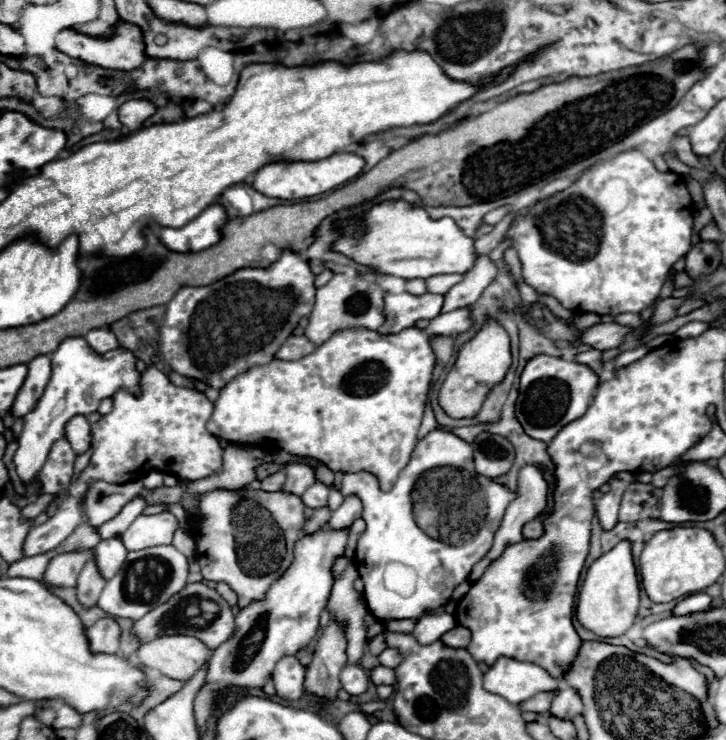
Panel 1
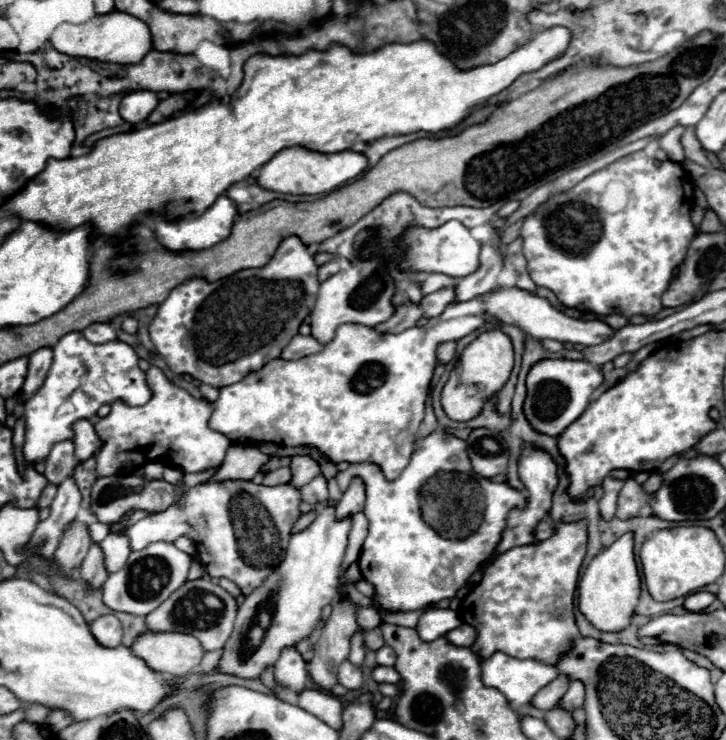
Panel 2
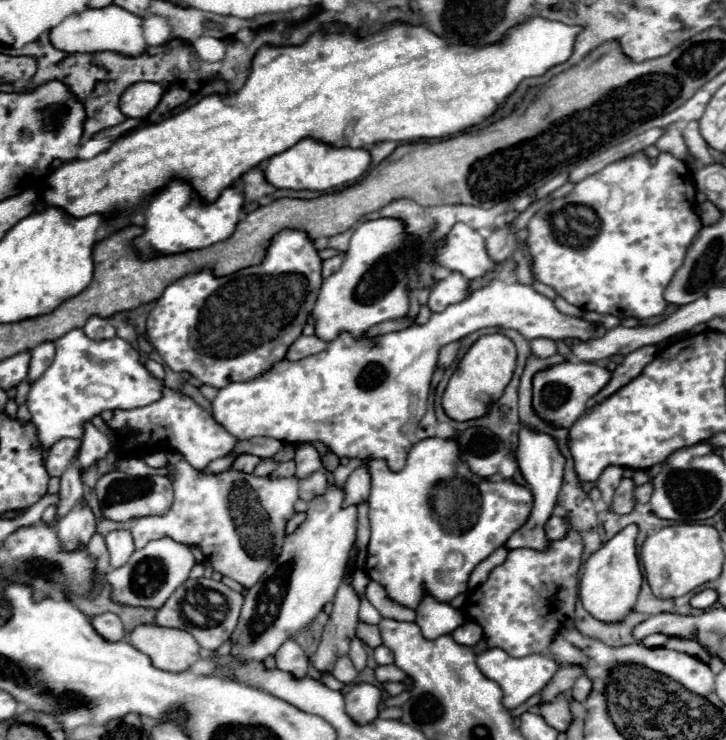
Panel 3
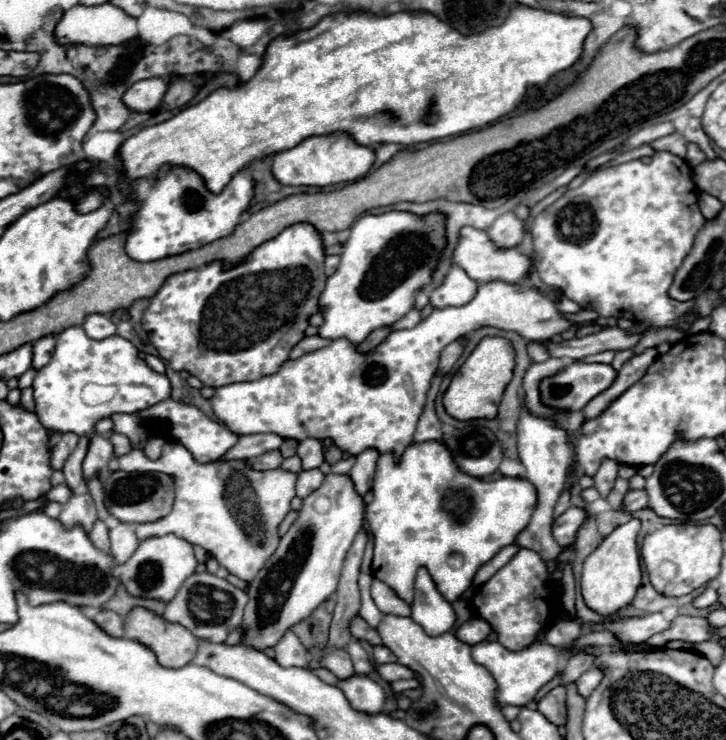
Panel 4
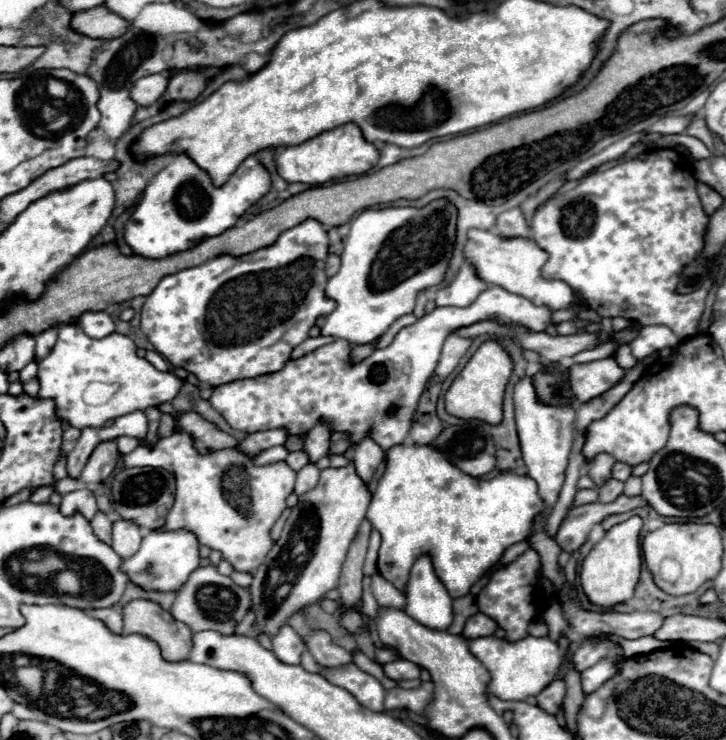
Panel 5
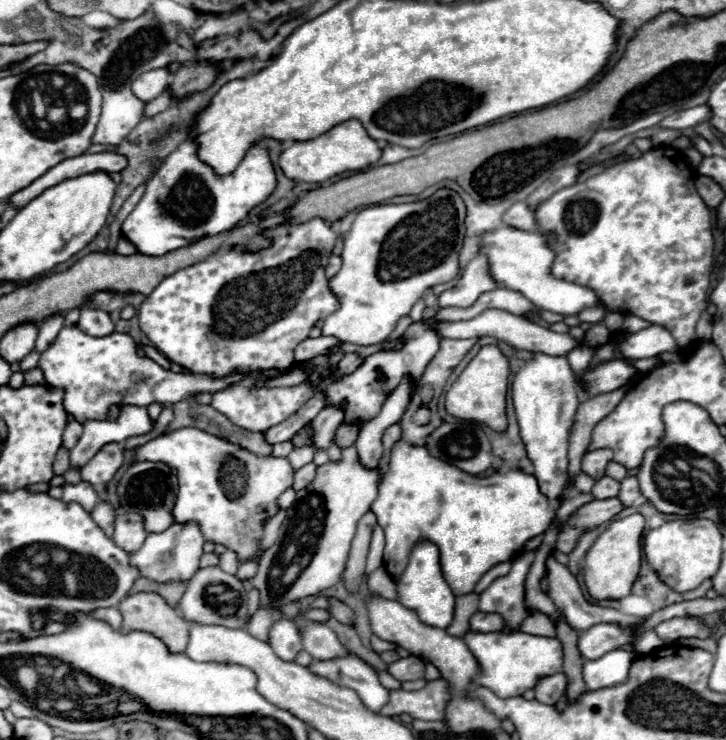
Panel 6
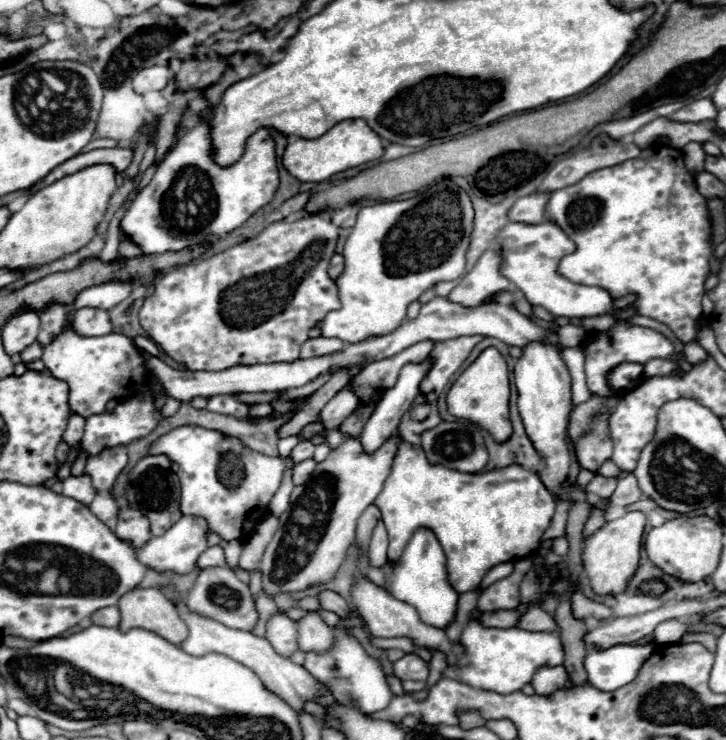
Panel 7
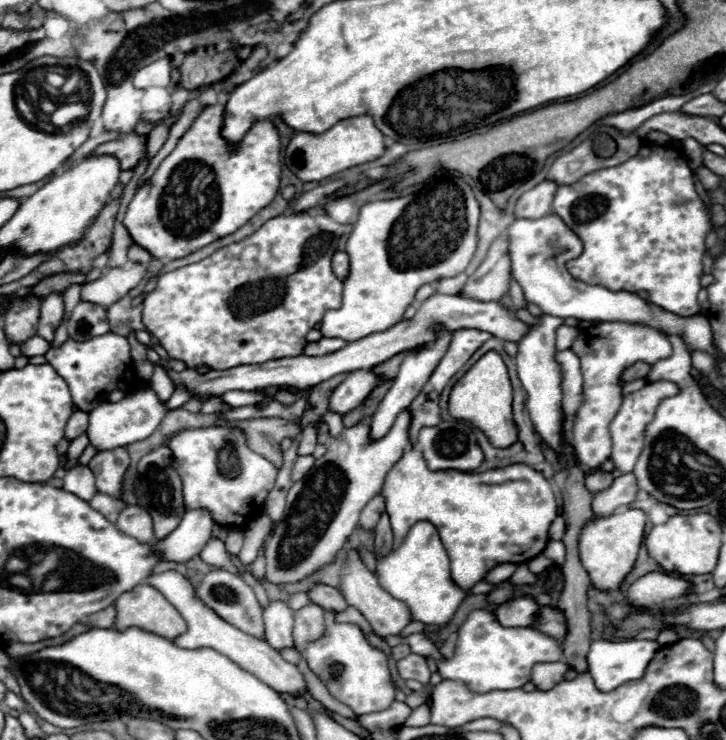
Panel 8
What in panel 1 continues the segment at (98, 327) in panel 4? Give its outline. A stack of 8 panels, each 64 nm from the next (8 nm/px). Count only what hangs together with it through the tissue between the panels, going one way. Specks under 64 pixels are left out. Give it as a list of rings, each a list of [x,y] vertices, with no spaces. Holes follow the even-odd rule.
[[[90,330],[86,336],[86,342],[90,344],[90,348],[98,354],[106,354],[106,352],[114,352],[120,350],[120,344],[116,342],[114,334],[110,330]]]

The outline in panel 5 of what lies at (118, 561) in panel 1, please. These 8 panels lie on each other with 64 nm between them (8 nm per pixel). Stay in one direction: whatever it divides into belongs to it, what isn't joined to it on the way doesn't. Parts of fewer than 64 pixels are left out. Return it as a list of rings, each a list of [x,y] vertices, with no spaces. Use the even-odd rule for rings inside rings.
[[[128,520],[114,522],[112,548],[122,560],[136,554],[140,548],[140,542],[142,542],[142,530],[134,522],[128,522]]]

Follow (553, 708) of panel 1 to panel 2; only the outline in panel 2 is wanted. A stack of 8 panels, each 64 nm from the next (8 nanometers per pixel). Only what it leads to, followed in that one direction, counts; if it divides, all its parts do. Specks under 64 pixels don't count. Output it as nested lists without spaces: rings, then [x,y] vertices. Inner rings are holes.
[[[570,682],[568,692],[558,702],[558,708],[572,712],[576,708],[582,708],[582,704],[584,704],[584,686],[580,682]]]

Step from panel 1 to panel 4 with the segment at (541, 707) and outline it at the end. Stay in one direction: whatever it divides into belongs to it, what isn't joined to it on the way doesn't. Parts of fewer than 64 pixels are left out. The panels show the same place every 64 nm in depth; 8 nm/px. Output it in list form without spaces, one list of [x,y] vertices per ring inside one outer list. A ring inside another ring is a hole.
[[[576,654],[576,656],[572,656],[568,662],[566,662],[566,666],[562,668],[562,684],[564,686],[568,686],[568,684],[572,684],[572,682],[576,682],[584,672],[588,672],[594,664],[592,664],[592,656],[590,654]]]

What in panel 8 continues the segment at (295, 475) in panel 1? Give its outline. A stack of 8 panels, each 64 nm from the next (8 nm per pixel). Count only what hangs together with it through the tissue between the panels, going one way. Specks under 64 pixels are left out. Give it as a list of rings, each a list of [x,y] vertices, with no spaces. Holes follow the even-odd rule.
[[[360,370],[360,372],[350,372],[346,380],[332,392],[328,410],[336,412],[340,416],[348,414],[354,410],[378,384],[380,380],[370,372],[370,370]]]

